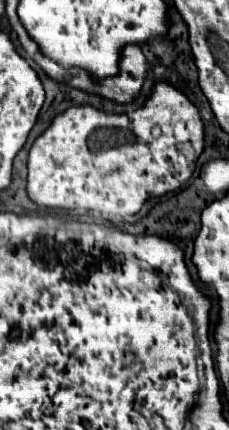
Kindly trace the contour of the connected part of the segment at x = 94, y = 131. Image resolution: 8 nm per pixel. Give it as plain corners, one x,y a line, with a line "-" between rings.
157,83
145,105
133,113
109,115
83,105
57,115
49,129
35,139
29,151
27,191
39,207
87,209
113,219
131,217
143,207
149,195
165,195
179,189
191,177
201,151
203,123
195,105
169,83

